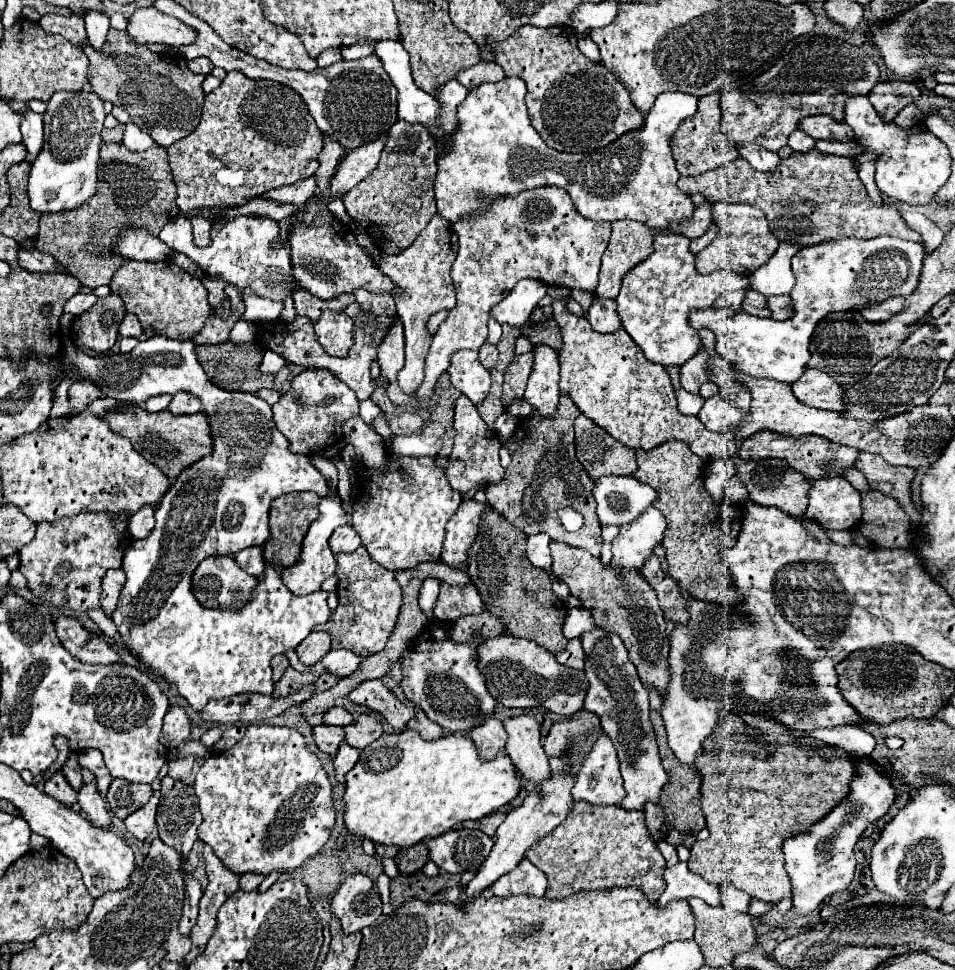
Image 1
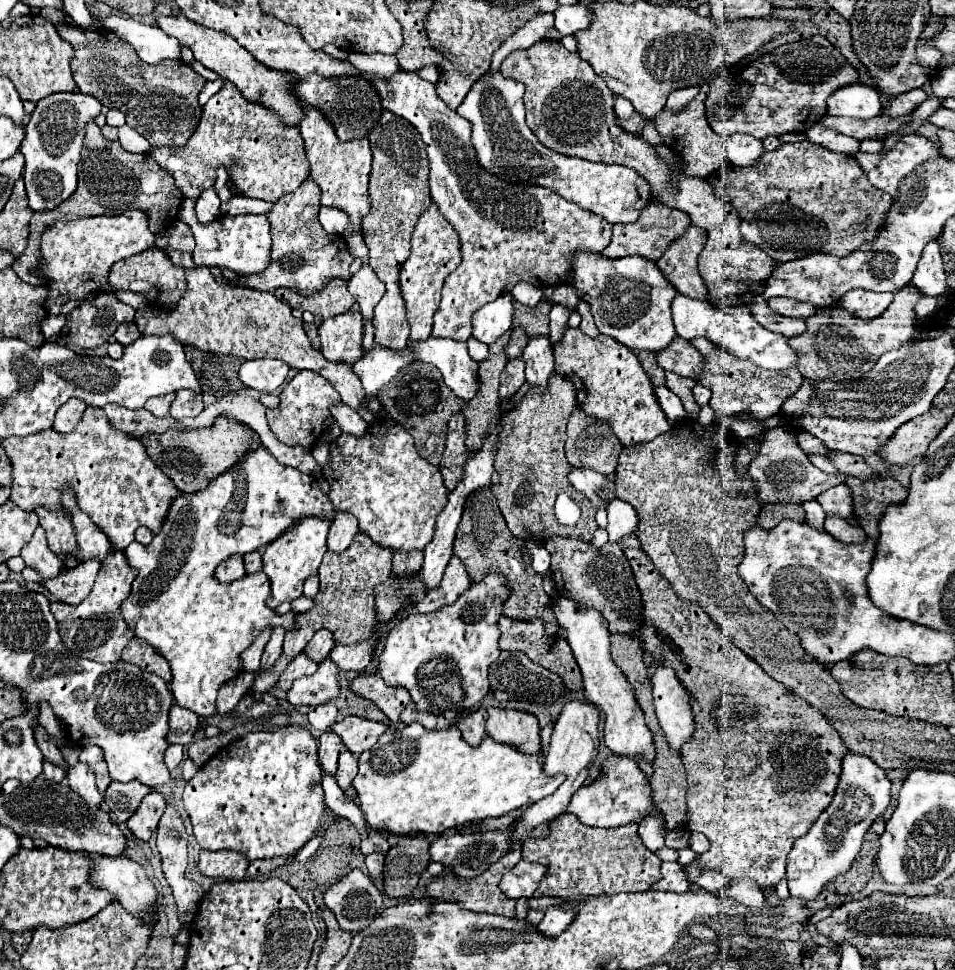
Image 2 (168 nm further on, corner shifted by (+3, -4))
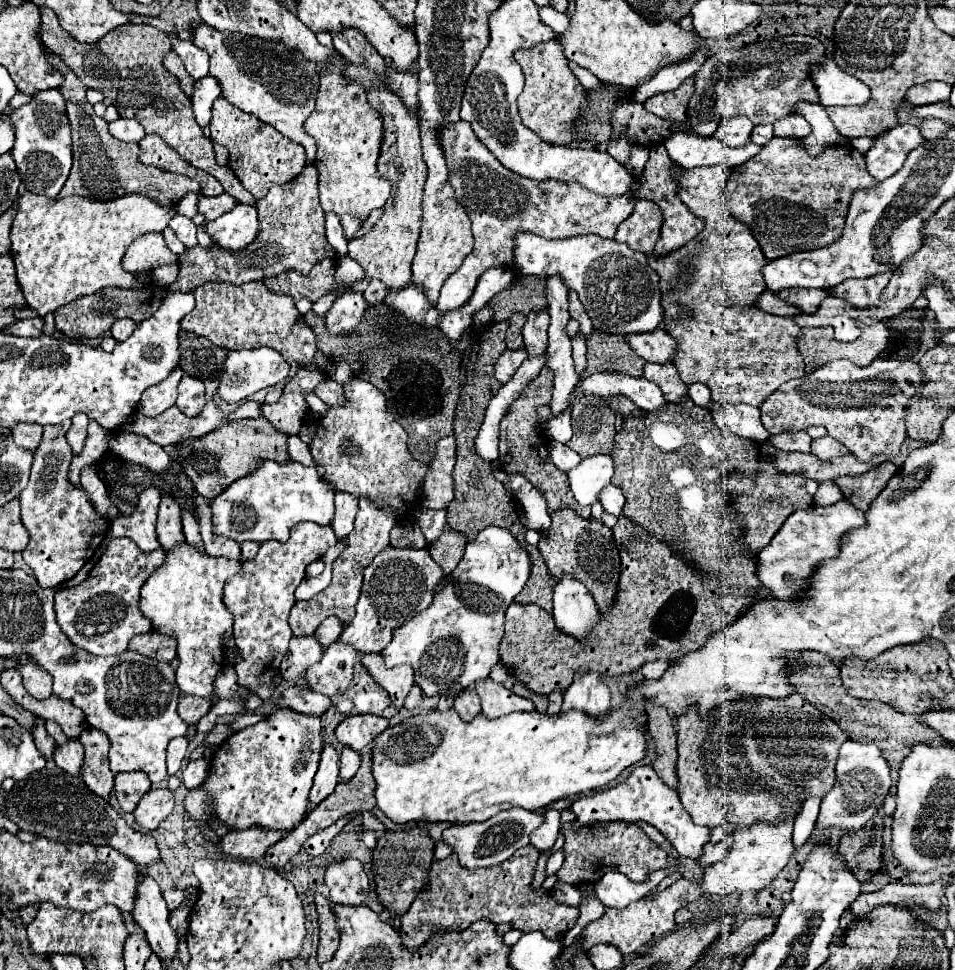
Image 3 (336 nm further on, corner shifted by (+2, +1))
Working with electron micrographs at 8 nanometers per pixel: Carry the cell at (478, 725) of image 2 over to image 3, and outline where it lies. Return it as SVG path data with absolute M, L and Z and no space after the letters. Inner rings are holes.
M471 690L461 692L459 696L455 696L455 710L461 716L461 720L465 720L465 722L473 720L481 712L479 696L475 692L471 692Z

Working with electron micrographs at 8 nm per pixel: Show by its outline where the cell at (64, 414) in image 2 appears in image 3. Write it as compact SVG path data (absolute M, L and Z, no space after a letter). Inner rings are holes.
M66 419L43 428L43 444L33 458L29 484L19 496L21 520L31 534L31 540L23 550L23 560L35 572L41 588L55 588L57 584L71 580L95 554L109 532L109 522L95 516L83 488L77 488L67 480L73 452L65 442L65 432L71 425L71 419Z

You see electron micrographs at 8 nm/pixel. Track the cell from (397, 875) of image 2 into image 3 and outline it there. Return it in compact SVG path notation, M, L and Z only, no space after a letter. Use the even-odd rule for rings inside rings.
M425 824L415 826L411 830L387 830L379 840L377 848L373 850L373 874L377 884L379 902L393 912L393 918L399 918L405 908L411 906L415 896L423 890L427 882L427 872L433 862L433 848L435 842L429 836Z

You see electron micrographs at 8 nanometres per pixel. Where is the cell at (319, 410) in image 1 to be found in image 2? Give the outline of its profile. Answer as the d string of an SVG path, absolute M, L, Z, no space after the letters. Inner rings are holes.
M300 371L280 393L280 405L276 409L266 409L266 419L272 433L284 445L300 445L312 449L316 439L324 433L324 421L330 417L328 407L338 405L342 399L338 391L318 373Z

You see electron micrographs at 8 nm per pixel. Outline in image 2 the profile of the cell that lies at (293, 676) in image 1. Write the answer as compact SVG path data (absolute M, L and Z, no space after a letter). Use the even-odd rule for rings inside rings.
M298 653L286 667L286 671L280 675L280 681L278 681L278 687L288 691L292 687L292 683L302 677L302 675L310 675L316 671L316 661L312 661L306 653Z

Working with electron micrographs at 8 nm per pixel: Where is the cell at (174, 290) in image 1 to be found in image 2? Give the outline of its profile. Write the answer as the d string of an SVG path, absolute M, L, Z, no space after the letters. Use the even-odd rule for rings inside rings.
M152 247L152 249L146 249L142 253L136 253L132 257L126 257L114 263L110 269L110 285L114 289L128 289L128 291L144 293L148 303L162 301L162 307L170 309L170 307L176 307L180 293L184 293L186 281L184 281L184 269L174 265L162 249ZM160 289L162 289L162 295L160 295Z

